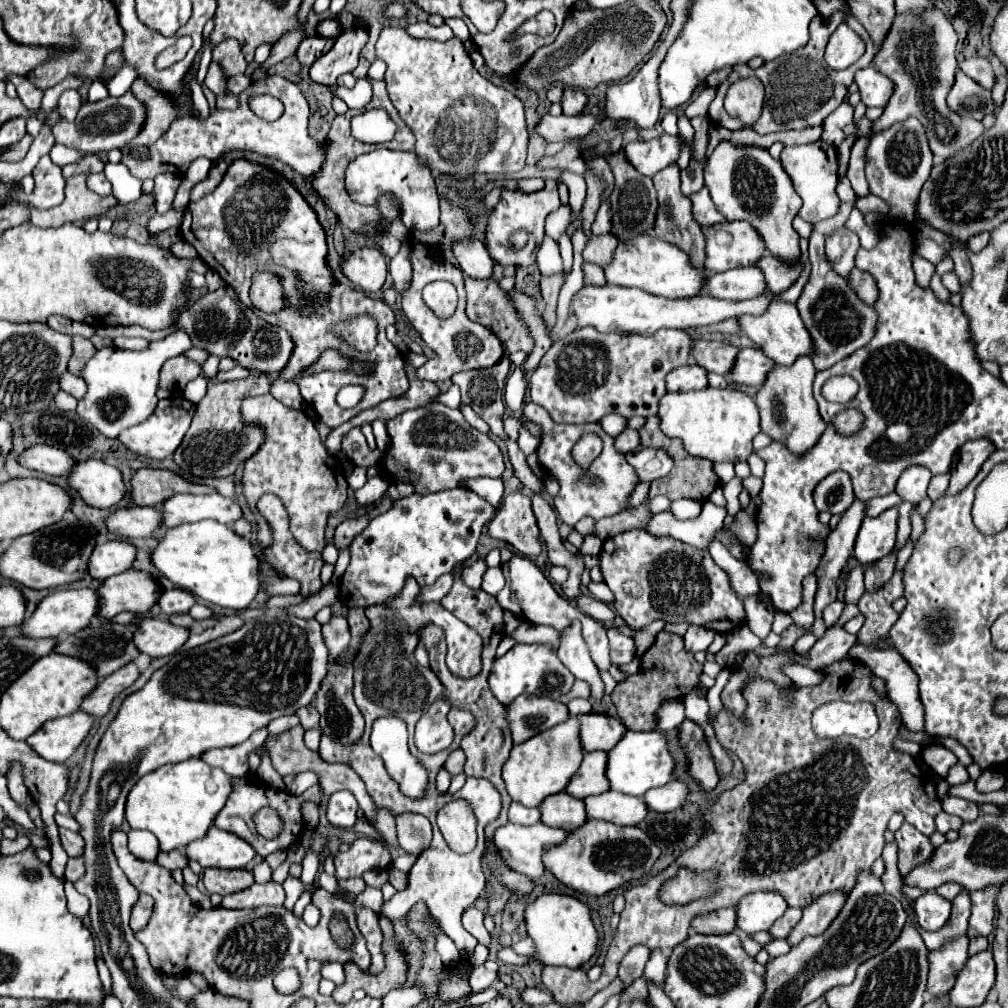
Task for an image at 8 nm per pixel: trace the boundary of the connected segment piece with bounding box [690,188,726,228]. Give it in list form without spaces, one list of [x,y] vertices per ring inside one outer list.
[[[702,188],[702,190],[696,192],[696,194],[692,194],[690,200],[692,200],[694,218],[696,218],[696,222],[700,222],[702,228],[726,220],[726,218],[718,212],[718,208],[714,206],[714,202],[712,202],[712,198],[710,198],[710,194],[708,194],[706,188]]]

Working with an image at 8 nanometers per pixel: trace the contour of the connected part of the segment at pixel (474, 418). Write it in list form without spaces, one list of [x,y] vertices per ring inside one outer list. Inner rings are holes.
[[[462,404],[462,408],[460,408],[460,412],[464,414],[464,418],[466,418],[466,422],[472,426],[472,428],[476,428],[478,432],[482,432],[482,434],[488,434],[490,432],[490,428],[488,428],[488,424],[470,408],[470,406],[464,406]]]

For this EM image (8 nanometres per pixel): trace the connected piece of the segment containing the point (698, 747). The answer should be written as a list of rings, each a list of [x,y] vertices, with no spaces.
[[[688,718],[678,726],[678,740],[684,746],[690,764],[688,764],[688,776],[698,782],[702,792],[710,792],[716,788],[720,776],[716,768],[716,760],[710,754],[704,728],[696,722],[690,722]]]

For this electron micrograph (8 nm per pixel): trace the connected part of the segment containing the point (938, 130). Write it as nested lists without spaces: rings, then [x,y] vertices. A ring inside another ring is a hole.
[[[936,8],[928,18],[894,18],[892,30],[888,32],[888,38],[882,42],[874,64],[876,68],[888,76],[894,82],[894,94],[884,108],[884,114],[872,122],[870,132],[864,138],[858,138],[852,146],[850,166],[848,166],[848,180],[852,184],[852,190],[856,196],[868,194],[868,182],[865,176],[866,148],[872,134],[878,134],[892,126],[894,122],[902,122],[908,116],[916,116],[924,128],[930,142],[930,150],[934,156],[946,160],[954,156],[956,152],[968,148],[976,138],[984,134],[982,122],[974,118],[962,118],[956,112],[948,110],[946,106],[946,94],[950,92],[954,84],[954,70],[956,70],[956,32],[952,30],[952,24],[946,20],[946,16]]]

